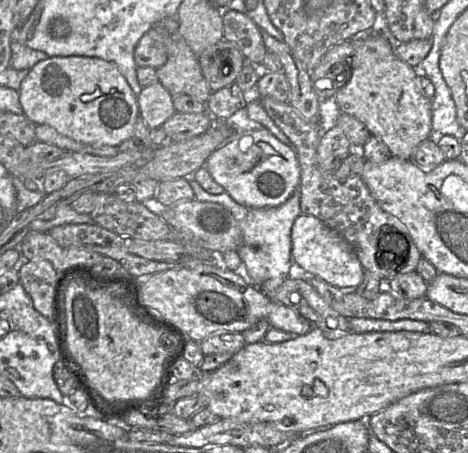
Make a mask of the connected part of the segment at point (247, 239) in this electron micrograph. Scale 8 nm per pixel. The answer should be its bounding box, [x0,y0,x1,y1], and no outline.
[188,177,302,287]

